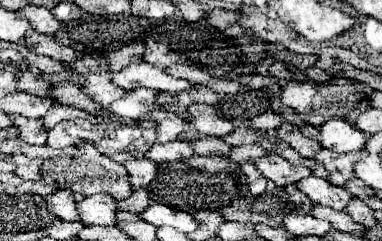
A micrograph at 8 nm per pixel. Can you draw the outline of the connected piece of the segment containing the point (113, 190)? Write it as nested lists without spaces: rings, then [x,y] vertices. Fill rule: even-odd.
[[[82,143],[78,147],[78,153],[72,157],[56,157],[56,159],[46,159],[42,165],[42,179],[46,183],[56,183],[60,189],[72,189],[74,193],[80,195],[94,195],[94,193],[108,193],[114,199],[128,199],[134,189],[128,181],[128,171],[124,169],[122,163],[112,161],[110,157],[102,155],[94,145]]]

